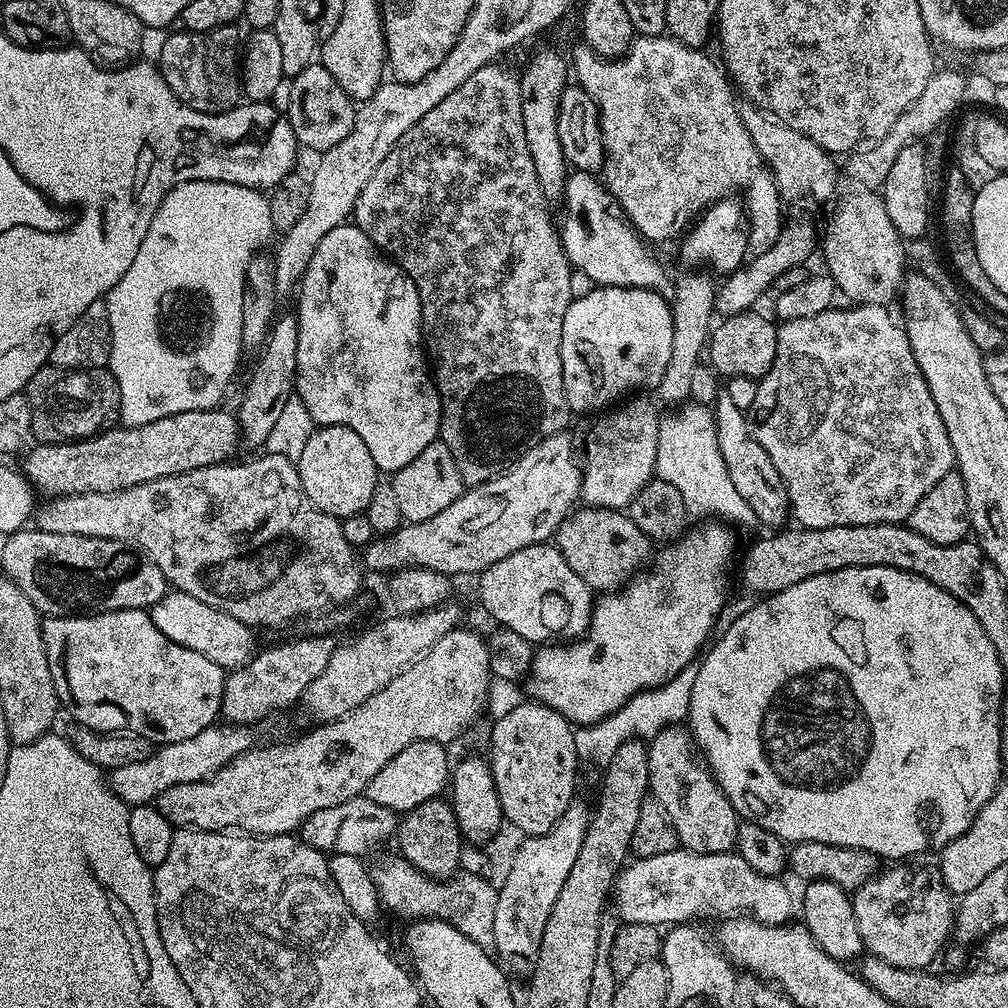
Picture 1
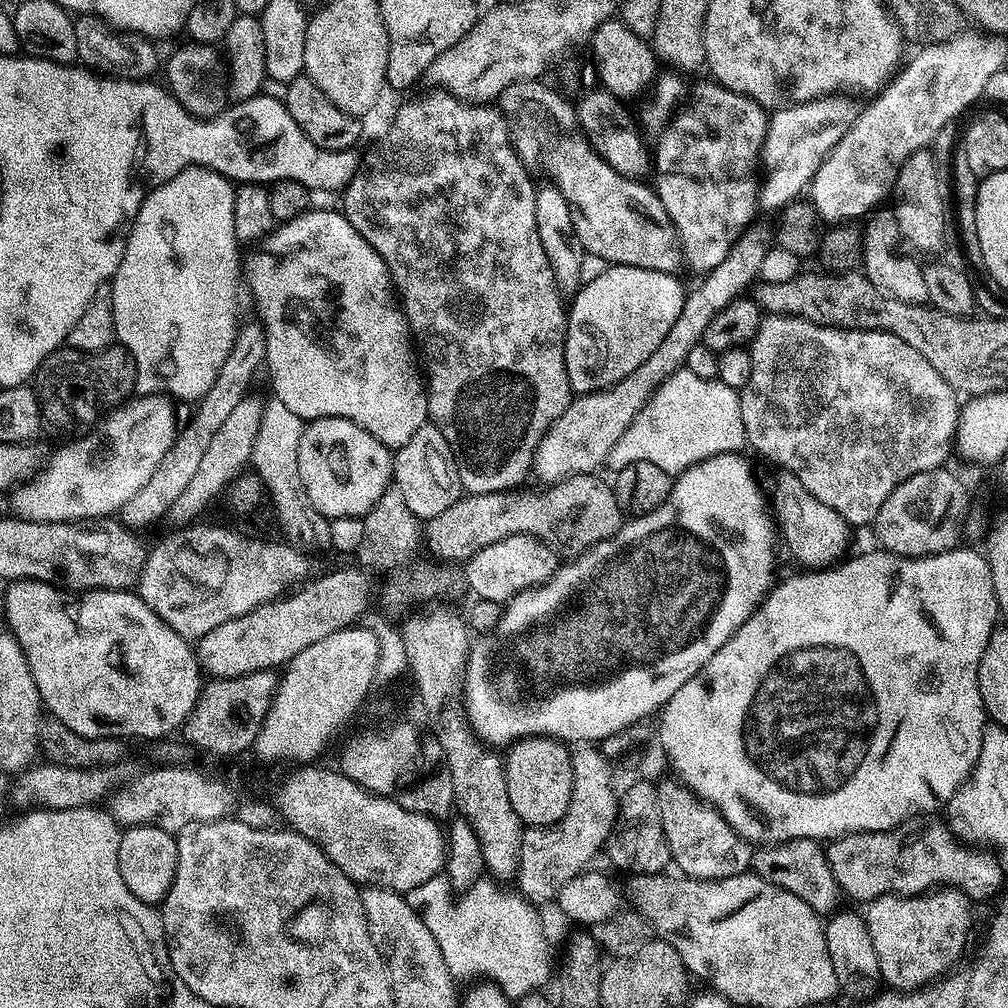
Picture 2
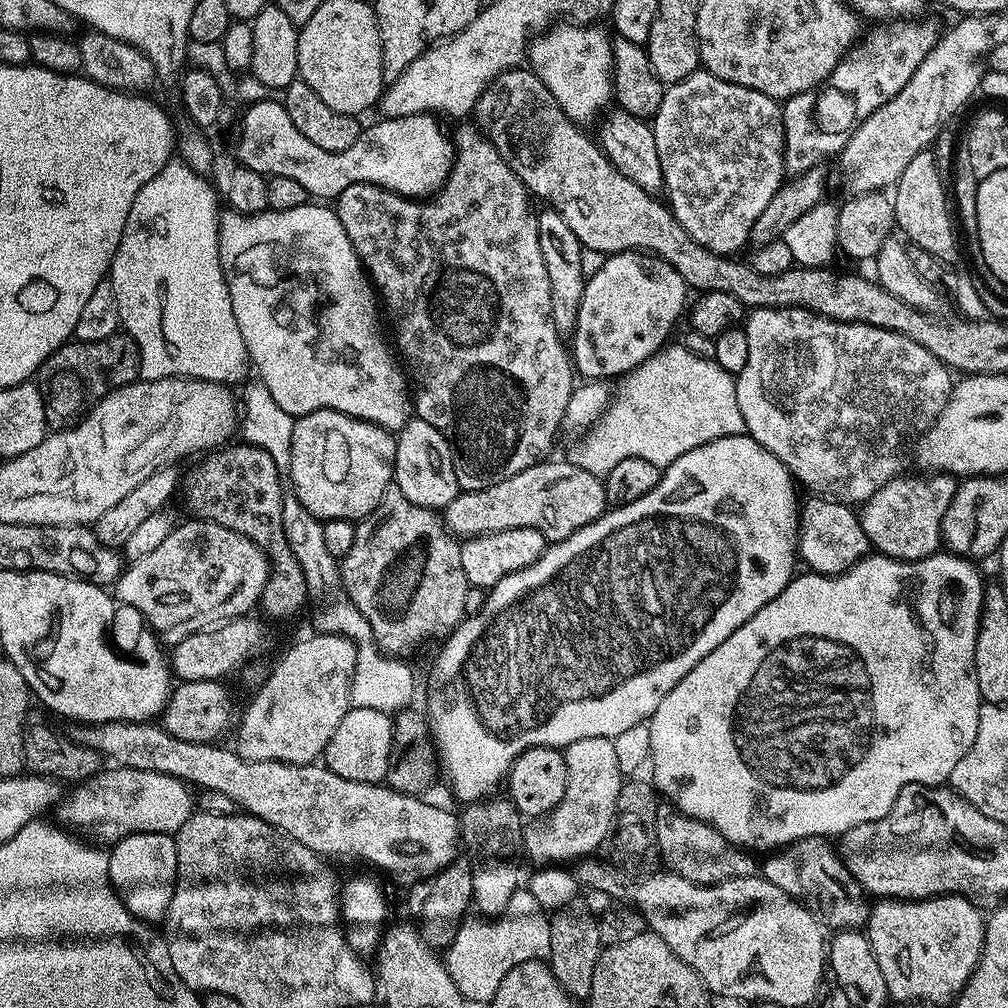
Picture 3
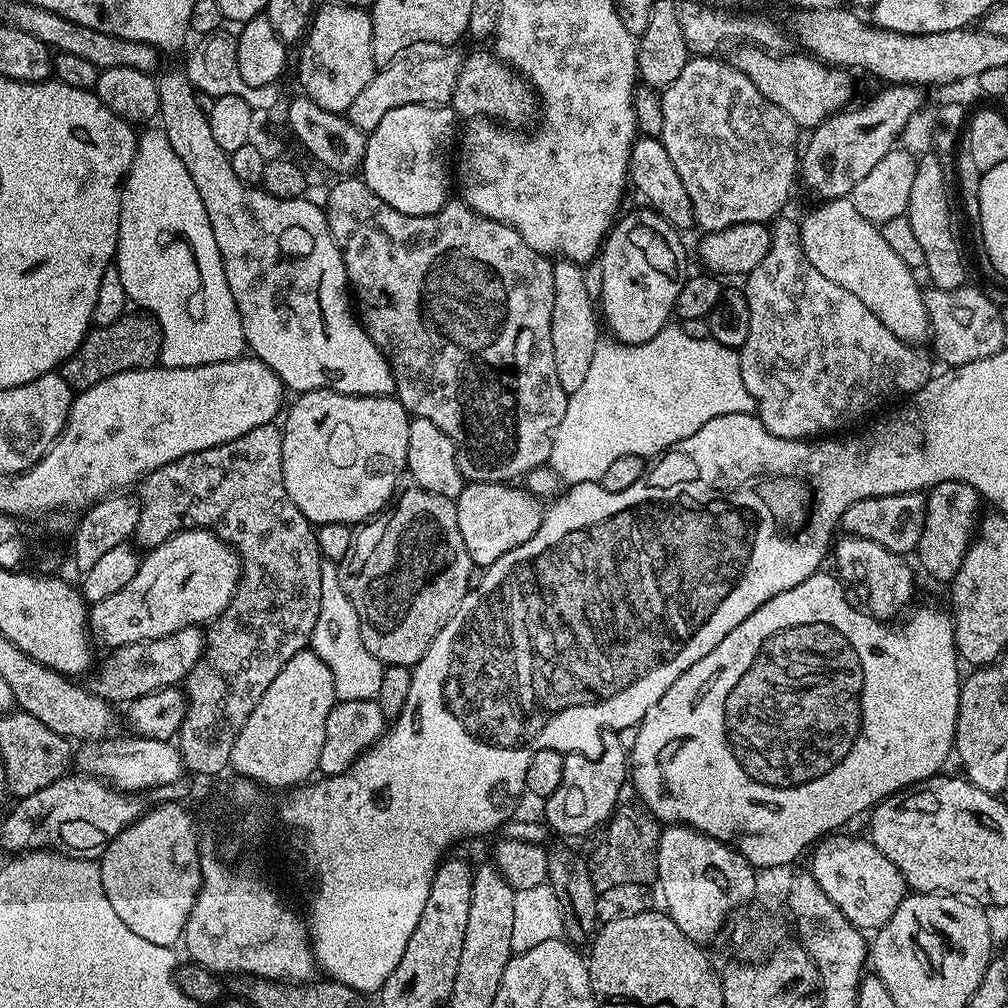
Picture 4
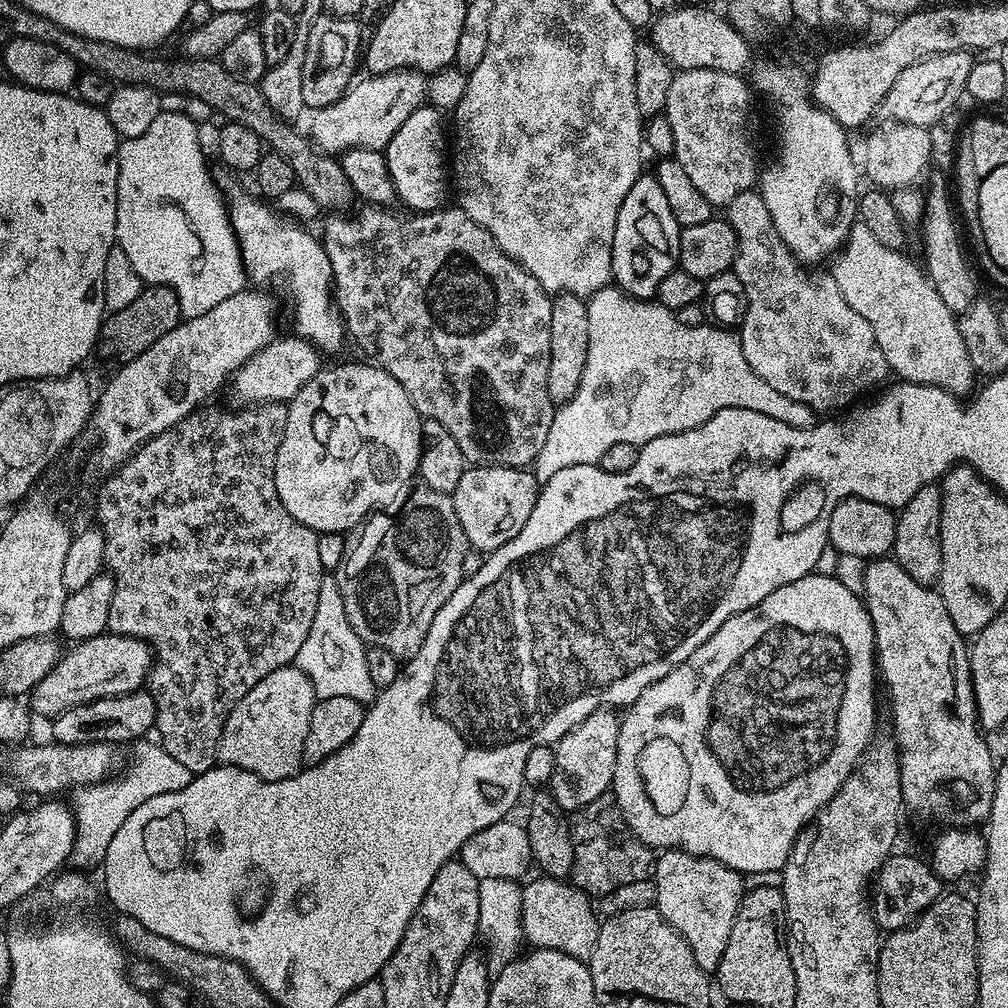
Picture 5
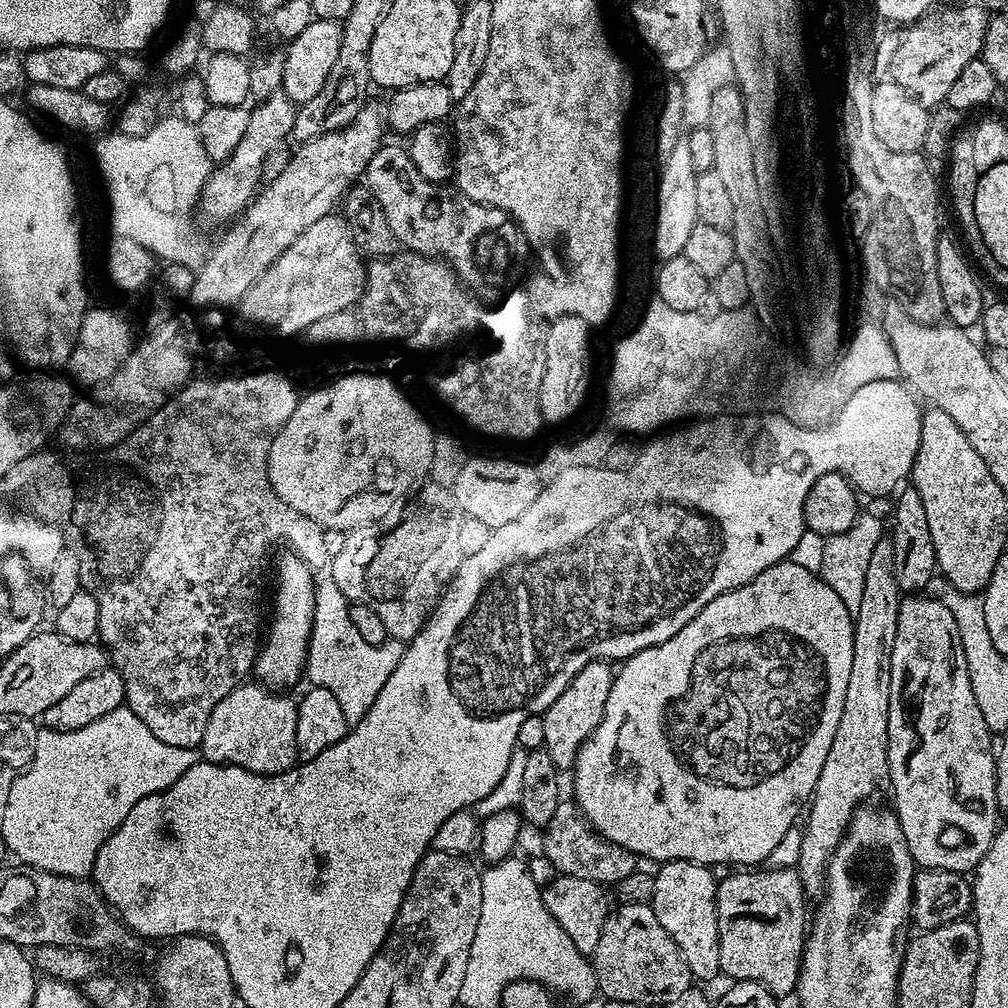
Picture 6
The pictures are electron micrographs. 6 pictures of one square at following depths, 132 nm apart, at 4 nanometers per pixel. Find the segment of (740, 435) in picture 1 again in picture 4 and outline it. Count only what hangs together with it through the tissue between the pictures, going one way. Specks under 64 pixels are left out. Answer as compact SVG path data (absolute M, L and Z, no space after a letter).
M847 534L841 535L831 549L831 559L836 559L839 579L849 585L857 584L868 599L867 611L881 622L892 622L900 611L909 607L912 595L916 592L916 580L912 577L912 568L899 552L886 550L886 546L878 546L878 542L870 542L866 538L858 538Z

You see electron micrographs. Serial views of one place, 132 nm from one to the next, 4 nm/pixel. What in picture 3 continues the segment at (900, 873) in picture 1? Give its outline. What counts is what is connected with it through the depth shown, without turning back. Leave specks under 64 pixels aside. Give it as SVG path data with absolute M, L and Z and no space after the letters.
M933 896L927 900L884 898L871 905L866 935L872 943L888 995L896 1000L925 1000L944 1004L960 995L984 949L985 917L962 896Z

